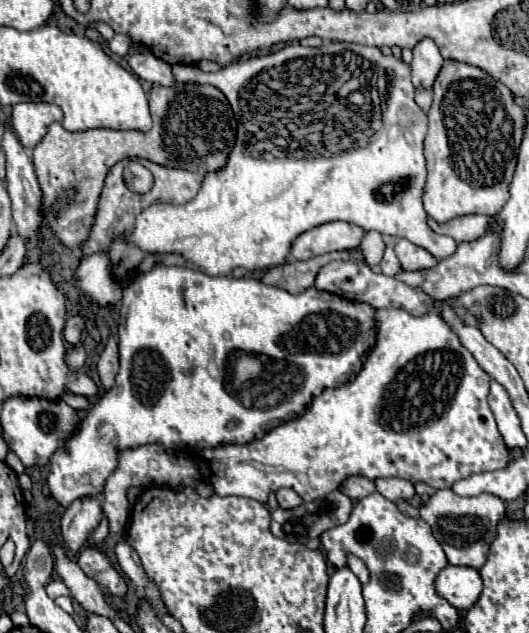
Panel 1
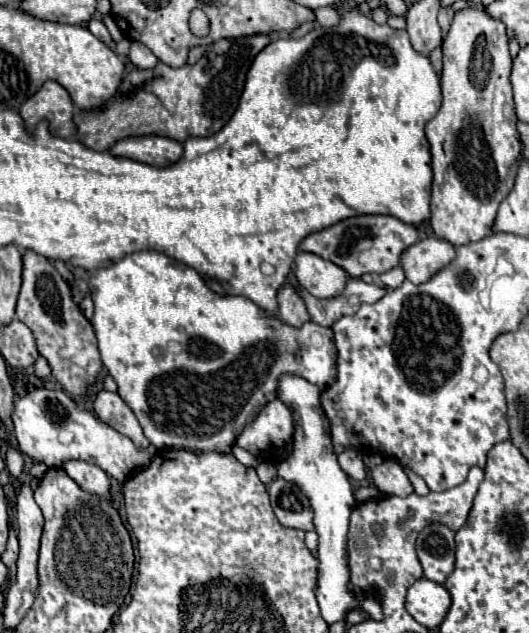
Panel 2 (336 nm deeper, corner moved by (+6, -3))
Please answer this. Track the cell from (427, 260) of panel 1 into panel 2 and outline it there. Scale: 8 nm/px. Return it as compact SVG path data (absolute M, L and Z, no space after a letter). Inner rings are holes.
M422 237L410 249L406 249L406 253L402 253L402 267L406 279L420 285L444 269L454 257L456 251L448 241L438 237Z

